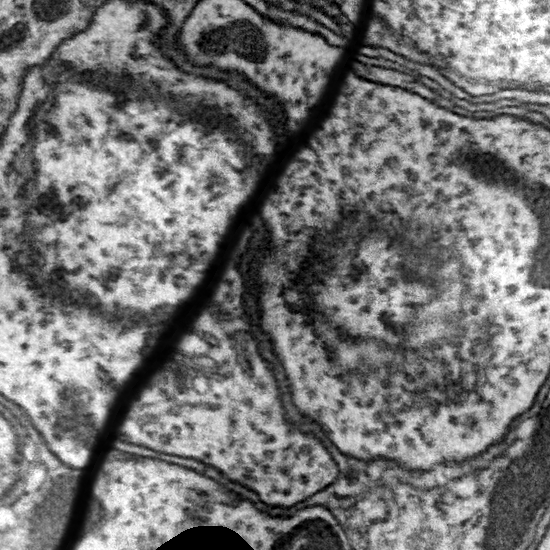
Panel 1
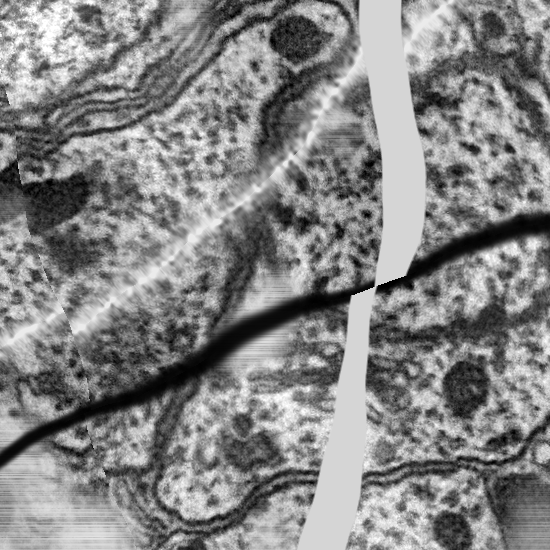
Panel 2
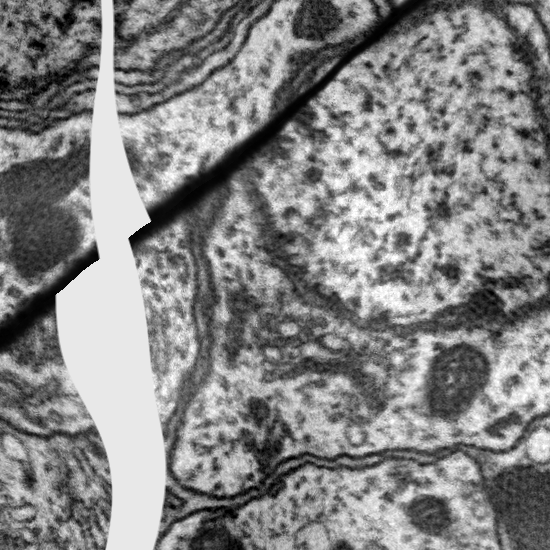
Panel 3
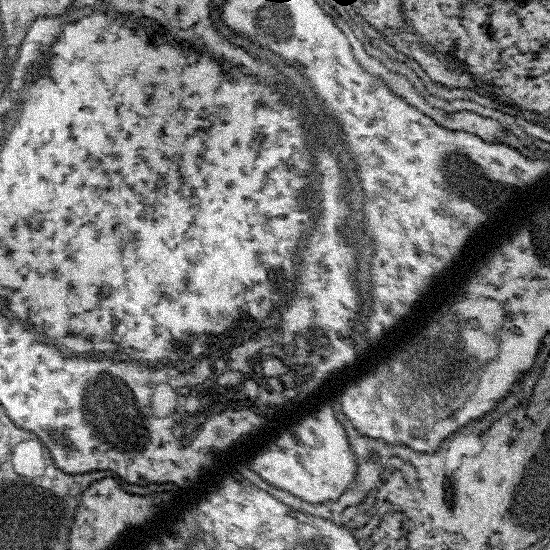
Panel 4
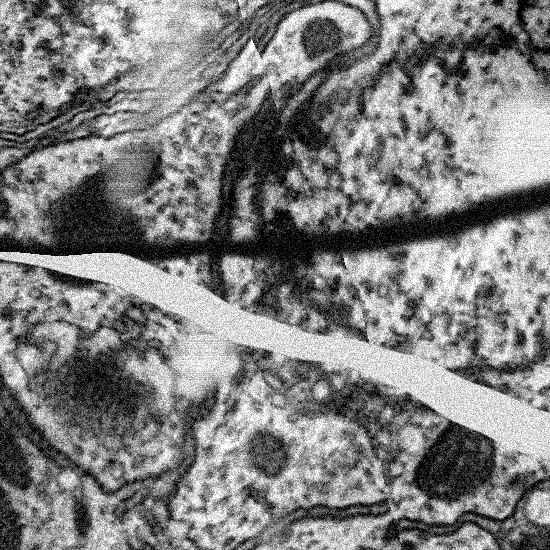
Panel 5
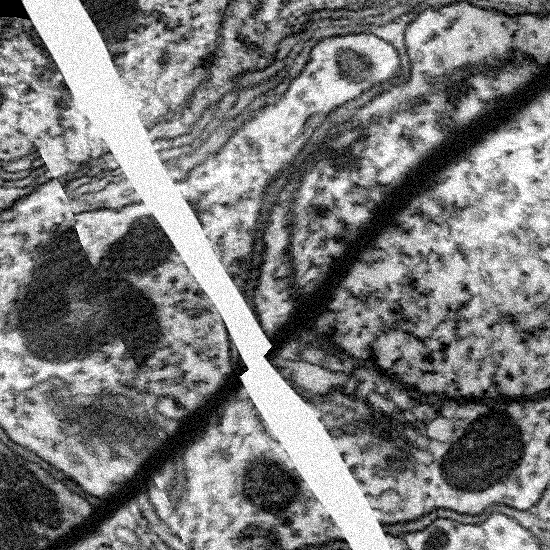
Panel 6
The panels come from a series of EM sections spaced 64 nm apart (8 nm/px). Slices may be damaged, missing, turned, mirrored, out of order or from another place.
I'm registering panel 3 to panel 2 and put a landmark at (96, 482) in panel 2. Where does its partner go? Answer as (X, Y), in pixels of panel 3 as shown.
(70, 473)

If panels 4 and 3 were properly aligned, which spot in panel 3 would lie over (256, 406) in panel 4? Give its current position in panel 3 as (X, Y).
(297, 366)

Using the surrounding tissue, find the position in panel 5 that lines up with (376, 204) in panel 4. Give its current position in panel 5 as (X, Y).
(215, 210)

